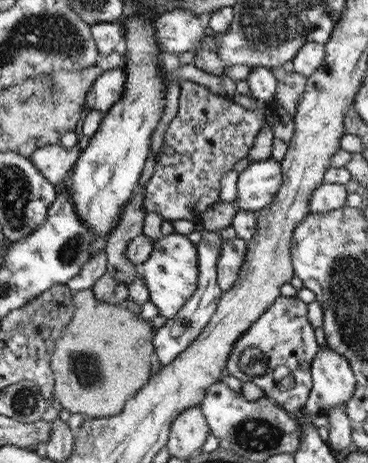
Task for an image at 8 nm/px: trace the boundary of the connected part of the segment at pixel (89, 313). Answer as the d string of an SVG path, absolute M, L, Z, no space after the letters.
M83 289L73 292L73 318L51 354L51 369L54 373L54 398L70 413L81 413L89 418L117 415L151 377L151 357L155 355L152 337L155 329L151 321L144 320L124 304L109 304L95 298L93 290Z

